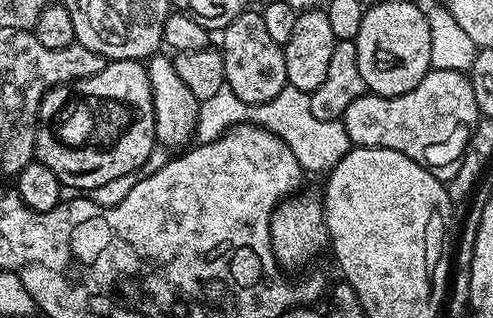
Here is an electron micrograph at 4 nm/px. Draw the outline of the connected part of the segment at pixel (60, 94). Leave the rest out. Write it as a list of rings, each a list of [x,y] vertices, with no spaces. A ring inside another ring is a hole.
[[[109,60],[103,72],[95,72],[95,76],[53,87],[43,96],[37,113],[37,135],[33,145],[36,161],[47,164],[62,187],[69,189],[70,186],[73,192],[90,192],[101,184],[141,169],[156,145],[155,104],[145,62],[141,60]]]

